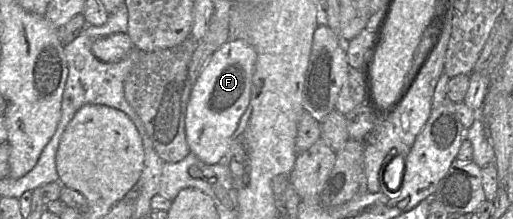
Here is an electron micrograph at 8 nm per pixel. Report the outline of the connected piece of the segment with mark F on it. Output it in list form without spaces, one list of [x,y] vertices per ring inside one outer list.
[[[230,39],[209,59],[191,88],[185,116],[185,133],[190,152],[208,165],[221,161],[230,139],[249,106],[256,52],[242,39]]]

